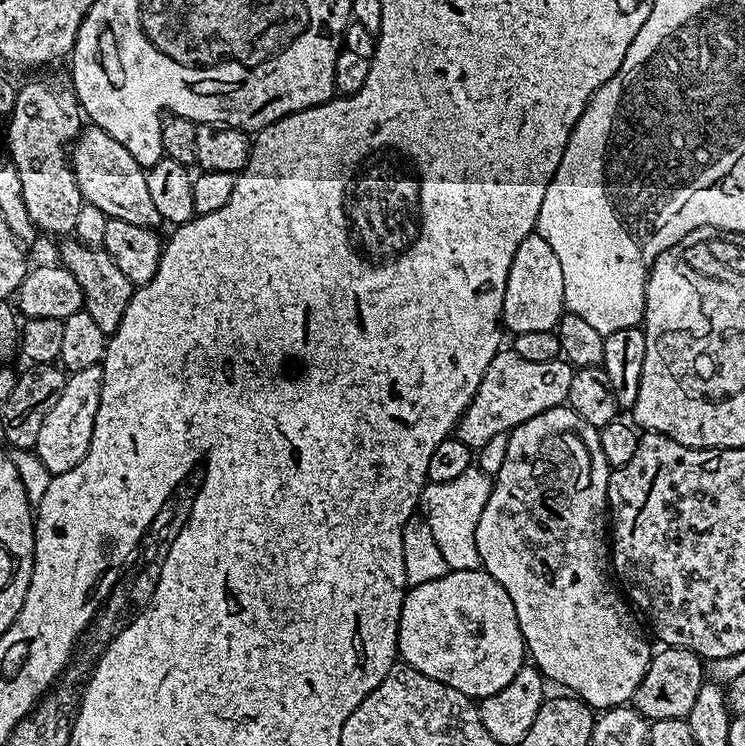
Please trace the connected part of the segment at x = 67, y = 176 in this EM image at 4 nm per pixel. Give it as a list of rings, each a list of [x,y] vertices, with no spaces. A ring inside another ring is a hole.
[[[32,80],[29,84],[19,85],[14,110],[6,120],[8,152],[12,155],[10,162],[18,170],[22,199],[37,233],[49,232],[59,238],[74,233],[74,222],[78,222],[82,201],[66,149],[82,131],[80,120],[82,109],[71,87],[64,85],[63,88],[48,80]]]

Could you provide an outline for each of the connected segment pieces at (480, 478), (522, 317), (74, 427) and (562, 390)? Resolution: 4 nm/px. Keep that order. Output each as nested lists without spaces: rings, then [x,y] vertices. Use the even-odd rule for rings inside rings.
[[[473,466],[453,481],[428,483],[421,489],[422,514],[433,531],[438,550],[441,550],[451,571],[477,569],[481,565],[476,546],[476,526],[484,506],[489,504],[493,483],[491,475]]]
[[[538,234],[528,236],[518,246],[518,254],[514,254],[514,262],[510,262],[510,278],[506,278],[506,298],[502,324],[510,333],[522,335],[535,331],[551,332],[559,324],[564,315],[564,283],[562,282],[562,266],[554,250],[550,250],[550,242]]]
[[[100,364],[71,373],[64,381],[62,398],[54,402],[54,410],[50,410],[50,414],[46,414],[46,419],[42,421],[42,430],[38,430],[34,451],[42,466],[46,466],[46,470],[53,476],[78,466],[78,462],[82,462],[90,450],[90,434],[94,434],[94,414],[98,414],[103,373]]]
[[[501,350],[486,366],[482,382],[466,410],[460,415],[454,429],[455,439],[467,448],[479,450],[486,446],[490,438],[509,433],[522,422],[530,422],[546,410],[561,407],[570,394],[573,367],[563,358],[546,362],[530,362],[520,358],[513,350]]]

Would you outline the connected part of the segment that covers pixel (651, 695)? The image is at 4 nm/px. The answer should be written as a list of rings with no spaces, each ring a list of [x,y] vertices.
[[[664,646],[653,655],[642,682],[638,682],[638,690],[632,695],[631,703],[649,722],[660,719],[685,719],[698,699],[698,690],[705,682],[705,661],[685,648]]]

